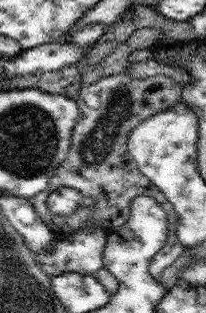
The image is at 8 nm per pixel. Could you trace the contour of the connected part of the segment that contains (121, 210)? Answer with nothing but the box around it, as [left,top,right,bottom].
[30,74,184,278]

